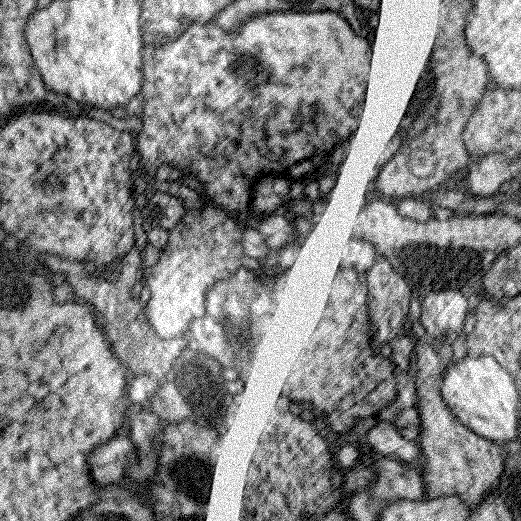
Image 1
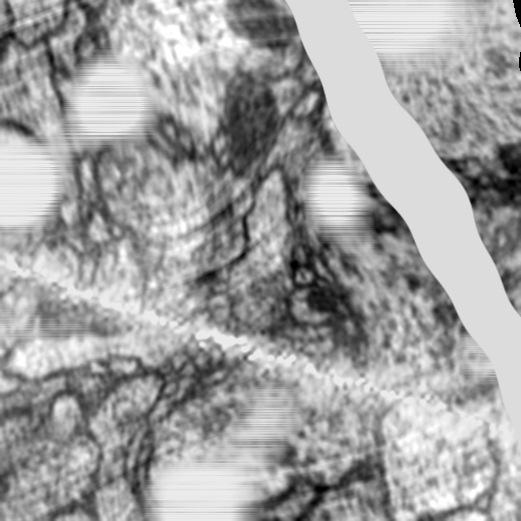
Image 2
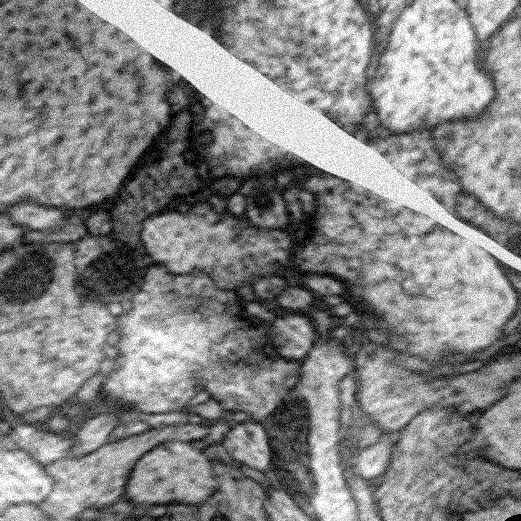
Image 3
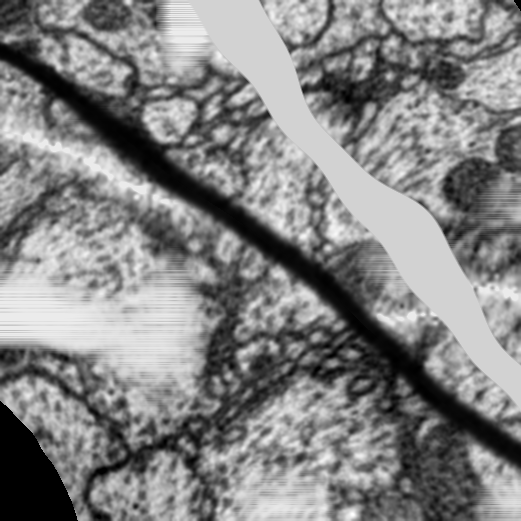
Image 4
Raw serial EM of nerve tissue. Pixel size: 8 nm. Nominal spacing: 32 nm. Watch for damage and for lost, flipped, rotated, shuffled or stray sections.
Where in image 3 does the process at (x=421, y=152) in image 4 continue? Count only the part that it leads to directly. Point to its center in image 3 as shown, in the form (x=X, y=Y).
(x=36, y=342)

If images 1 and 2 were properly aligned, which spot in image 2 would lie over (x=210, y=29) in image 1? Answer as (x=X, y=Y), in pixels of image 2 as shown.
(x=320, y=484)

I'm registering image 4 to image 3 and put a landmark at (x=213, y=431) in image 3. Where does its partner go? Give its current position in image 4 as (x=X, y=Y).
(x=213, y=111)

